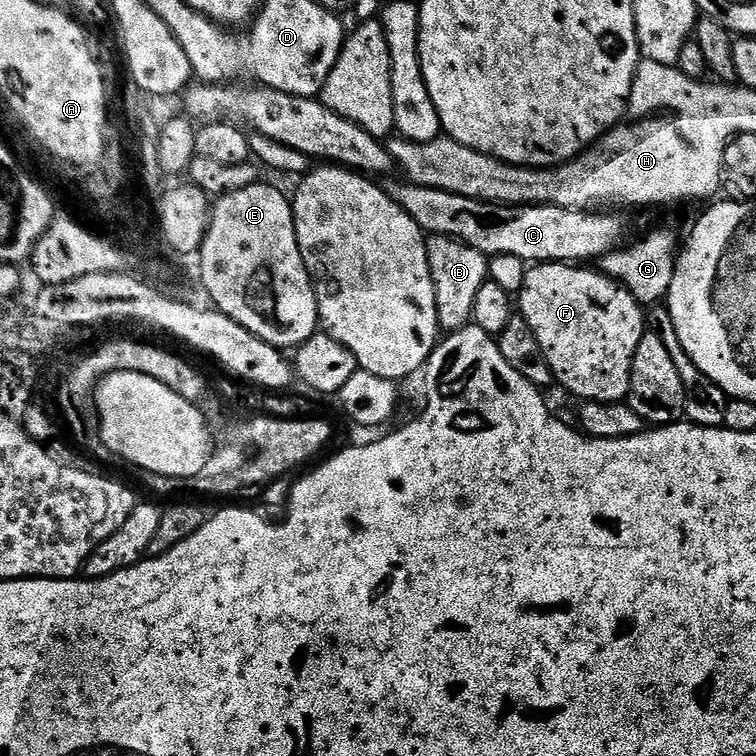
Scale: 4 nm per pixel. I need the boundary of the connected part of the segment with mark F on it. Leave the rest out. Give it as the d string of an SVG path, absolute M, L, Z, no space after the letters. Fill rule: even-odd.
M540 262L529 267L524 287L518 293L518 312L534 330L538 346L546 358L555 383L561 384L584 402L619 404L627 397L632 385L632 363L638 342L646 331L645 309L636 299L603 271L591 272L588 266L573 266L568 262Z

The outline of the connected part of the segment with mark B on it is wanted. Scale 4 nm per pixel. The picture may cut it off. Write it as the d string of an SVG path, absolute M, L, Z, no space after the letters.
M429 235L426 243L441 329L445 333L449 333L467 328L472 324L474 298L477 296L478 290L482 290L485 280L489 279L489 257L483 256L481 252L462 242L451 240L449 236Z

